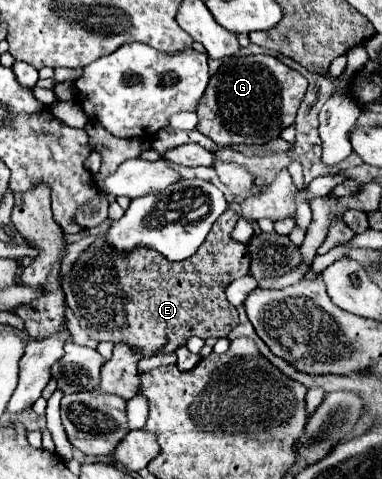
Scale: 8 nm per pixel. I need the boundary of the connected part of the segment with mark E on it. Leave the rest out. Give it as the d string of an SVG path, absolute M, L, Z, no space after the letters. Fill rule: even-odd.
M226 210L218 218L218 222L214 222L206 242L198 248L198 254L194 254L194 258L186 262L174 264L166 262L166 258L162 258L156 250L142 248L130 254L118 254L102 238L80 256L80 260L72 266L72 272L64 278L62 288L66 294L66 304L72 308L72 312L80 320L82 330L90 338L94 338L96 342L124 342L130 344L134 350L142 352L144 356L174 352L178 346L186 344L188 336L200 336L204 340L210 336L228 336L228 332L238 324L238 310L226 300L224 290L232 280L240 276L238 272L248 272L250 266L246 246L230 238L236 220L236 214Z

